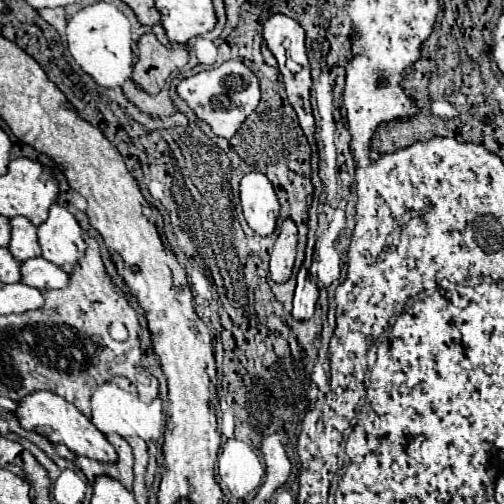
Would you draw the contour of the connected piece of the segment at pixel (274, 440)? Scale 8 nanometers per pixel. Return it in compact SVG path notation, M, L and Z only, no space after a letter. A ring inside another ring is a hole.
M272 434L262 440L262 458L266 464L266 476L262 486L282 486L290 476L290 460L280 444L278 436Z

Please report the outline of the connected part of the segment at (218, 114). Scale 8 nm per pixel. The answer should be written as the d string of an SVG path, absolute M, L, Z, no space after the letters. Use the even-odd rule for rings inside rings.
M230 60L220 64L218 68L202 70L190 78L184 78L178 84L178 94L186 100L186 104L196 112L200 120L210 124L216 136L232 138L242 122L256 110L260 102L260 84L256 74L248 66Z

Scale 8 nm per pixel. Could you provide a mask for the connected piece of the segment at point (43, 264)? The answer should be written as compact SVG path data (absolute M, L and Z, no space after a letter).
M30 258L22 262L22 282L28 286L38 288L40 292L52 288L64 288L70 282L70 276L56 264L44 258Z

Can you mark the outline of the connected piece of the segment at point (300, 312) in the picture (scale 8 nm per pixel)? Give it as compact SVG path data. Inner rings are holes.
M302 266L300 272L298 272L298 286L296 286L296 292L294 292L294 308L292 308L294 320L312 318L316 302L318 302L316 284L310 280L308 266Z

